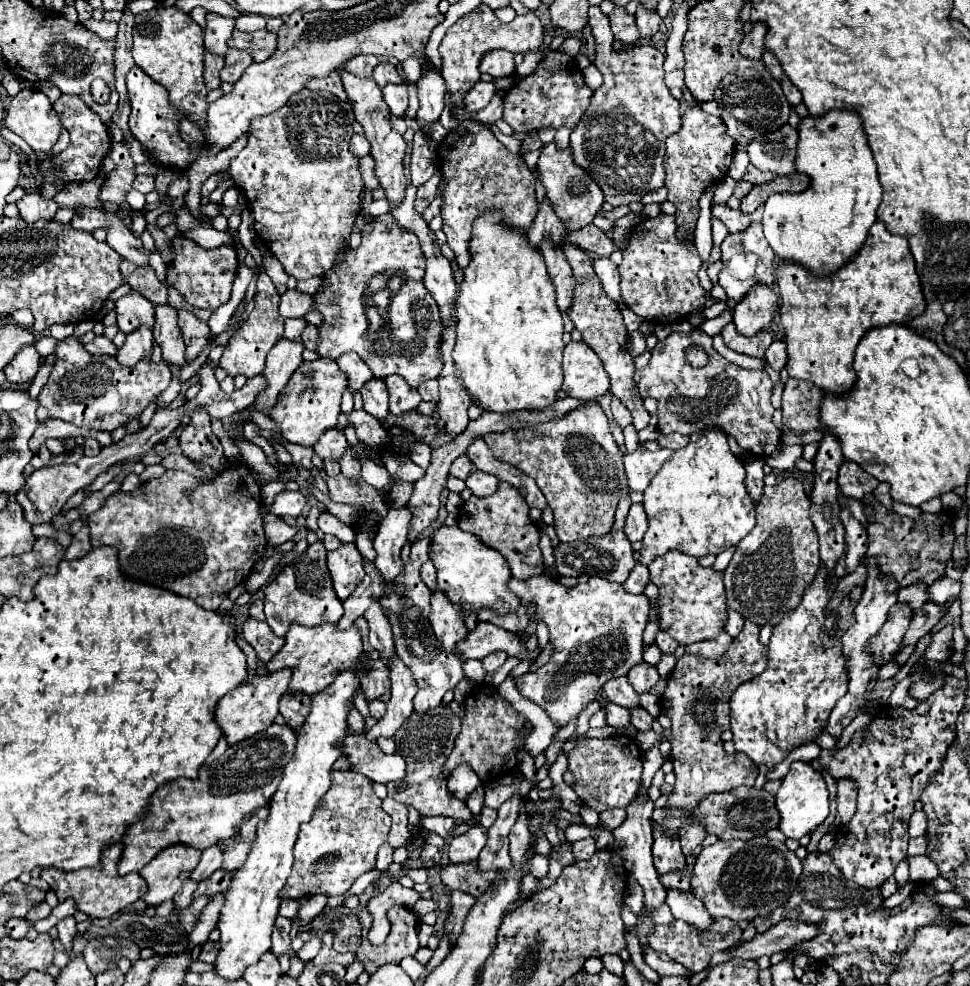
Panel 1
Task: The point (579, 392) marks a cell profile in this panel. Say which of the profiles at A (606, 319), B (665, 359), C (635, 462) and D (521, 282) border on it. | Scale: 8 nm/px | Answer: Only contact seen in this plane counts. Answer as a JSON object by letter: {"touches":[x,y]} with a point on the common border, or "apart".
{"A":{"touches":[601,361]},"B":"apart","C":"apart","D":{"touches":[561,367]}}

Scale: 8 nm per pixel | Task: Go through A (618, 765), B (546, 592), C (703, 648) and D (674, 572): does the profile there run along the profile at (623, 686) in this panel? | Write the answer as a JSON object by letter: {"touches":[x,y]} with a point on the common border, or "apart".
{"A":"apart","B":{"touches":[613,678]},"C":"apart","D":"apart"}

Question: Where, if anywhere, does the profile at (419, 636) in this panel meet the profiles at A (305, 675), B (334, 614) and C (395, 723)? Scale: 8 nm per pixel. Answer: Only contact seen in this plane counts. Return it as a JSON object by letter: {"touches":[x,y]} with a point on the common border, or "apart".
{"A":"apart","B":"apart","C":{"touches":[413,678]}}

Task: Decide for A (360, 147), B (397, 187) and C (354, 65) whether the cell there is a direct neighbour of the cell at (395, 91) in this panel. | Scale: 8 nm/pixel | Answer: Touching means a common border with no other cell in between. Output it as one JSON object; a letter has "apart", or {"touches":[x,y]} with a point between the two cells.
{"A":"apart","B":{"touches":[385,103]},"C":"apart"}

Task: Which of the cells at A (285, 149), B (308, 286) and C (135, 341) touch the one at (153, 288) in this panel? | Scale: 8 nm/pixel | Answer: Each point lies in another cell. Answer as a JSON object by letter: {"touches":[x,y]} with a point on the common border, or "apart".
{"A":"apart","B":"apart","C":"apart"}

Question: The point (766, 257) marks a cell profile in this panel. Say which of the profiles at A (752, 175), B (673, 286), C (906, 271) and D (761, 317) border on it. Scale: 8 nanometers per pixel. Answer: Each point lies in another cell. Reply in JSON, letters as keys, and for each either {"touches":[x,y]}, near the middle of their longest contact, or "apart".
{"A":"apart","B":"apart","C":{"touches":[775,275]},"D":{"touches":[753,288]}}

